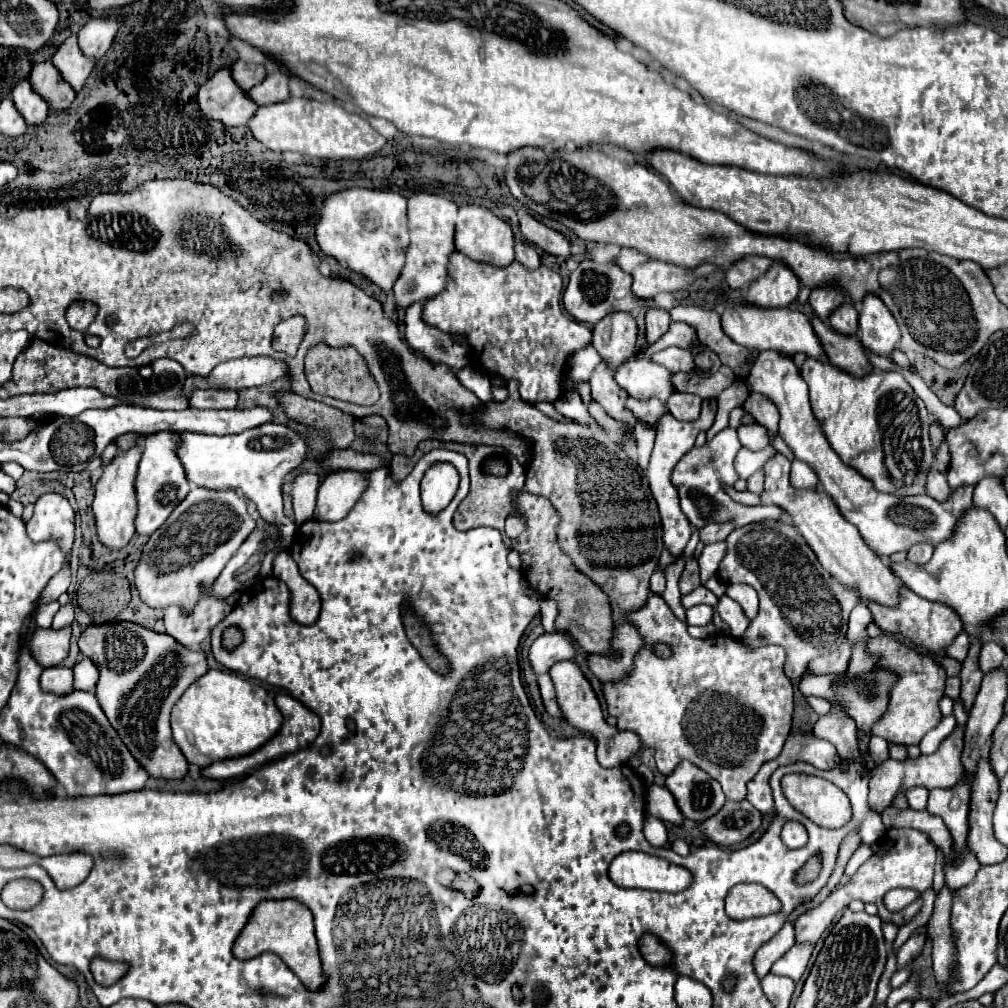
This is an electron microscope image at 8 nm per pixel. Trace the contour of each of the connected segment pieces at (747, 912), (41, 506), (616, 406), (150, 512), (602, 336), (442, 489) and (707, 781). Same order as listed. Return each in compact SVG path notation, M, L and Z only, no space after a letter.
M738 884L726 896L726 914L734 920L774 914L778 908L778 898L760 884Z
M44 494L38 498L34 516L26 522L26 534L30 540L56 538L62 550L70 552L74 542L74 510L62 494Z
M600 362L596 366L596 370L592 372L590 386L592 386L592 398L598 400L602 404L602 408L606 408L606 412L610 412L610 416L614 416L616 420L634 424L634 416L624 406L628 392L616 384L614 372L608 368L606 362Z
M156 432L146 436L144 454L140 460L138 476L136 476L136 494L138 494L138 516L136 516L136 532L138 534L154 534L170 516L170 512L186 498L192 484L186 478L186 470L178 458L180 436L176 432Z
M612 312L592 330L592 346L602 360L610 360L610 368L618 368L634 354L638 326L630 312Z
M436 464L422 478L422 506L430 514L442 512L458 490L458 472L450 464Z
M688 760L666 776L664 786L674 794L680 812L698 824L714 816L726 802L720 784Z

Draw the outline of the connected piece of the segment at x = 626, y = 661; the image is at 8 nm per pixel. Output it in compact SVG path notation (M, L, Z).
M510 380L506 384L510 396L506 402L490 402L486 404L484 412L478 416L478 422L486 428L506 428L520 436L526 436L534 444L534 458L530 462L530 468L526 472L526 484L524 490L536 496L548 498L554 508L560 512L560 546L566 554L572 556L576 568L580 572L586 572L608 596L614 608L614 624L618 628L618 636L614 636L614 648L622 652L618 660L610 660L604 656L590 656L588 666L590 670L600 678L600 682L616 682L626 678L634 668L634 656L644 646L644 640L634 624L630 624L626 618L632 612L638 612L644 608L648 594L650 594L650 576L656 568L660 548L662 548L662 524L656 500L652 498L652 492L648 488L648 480L624 448L602 428L588 428L574 422L558 422L536 410L532 404L526 404L518 394L518 382Z

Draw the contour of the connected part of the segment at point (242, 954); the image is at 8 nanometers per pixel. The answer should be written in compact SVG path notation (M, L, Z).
M266 900L254 910L254 916L248 920L246 928L234 944L234 956L248 960L262 952L278 954L308 990L320 990L322 984L326 984L318 954L318 942L314 936L312 914L296 900Z

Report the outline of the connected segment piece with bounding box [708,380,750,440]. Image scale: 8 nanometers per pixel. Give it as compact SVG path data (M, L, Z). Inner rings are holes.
M736 380L730 388L726 388L720 396L718 396L718 414L716 414L716 422L714 426L708 430L708 440L712 440L720 430L724 430L728 426L728 416L730 410L736 406L742 406L746 396L748 396L748 384L742 380Z

